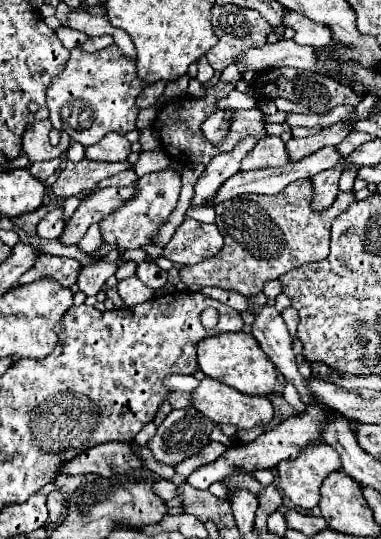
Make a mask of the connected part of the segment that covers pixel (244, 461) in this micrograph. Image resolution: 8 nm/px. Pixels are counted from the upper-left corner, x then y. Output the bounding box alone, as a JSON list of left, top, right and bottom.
[186,405,322,489]

